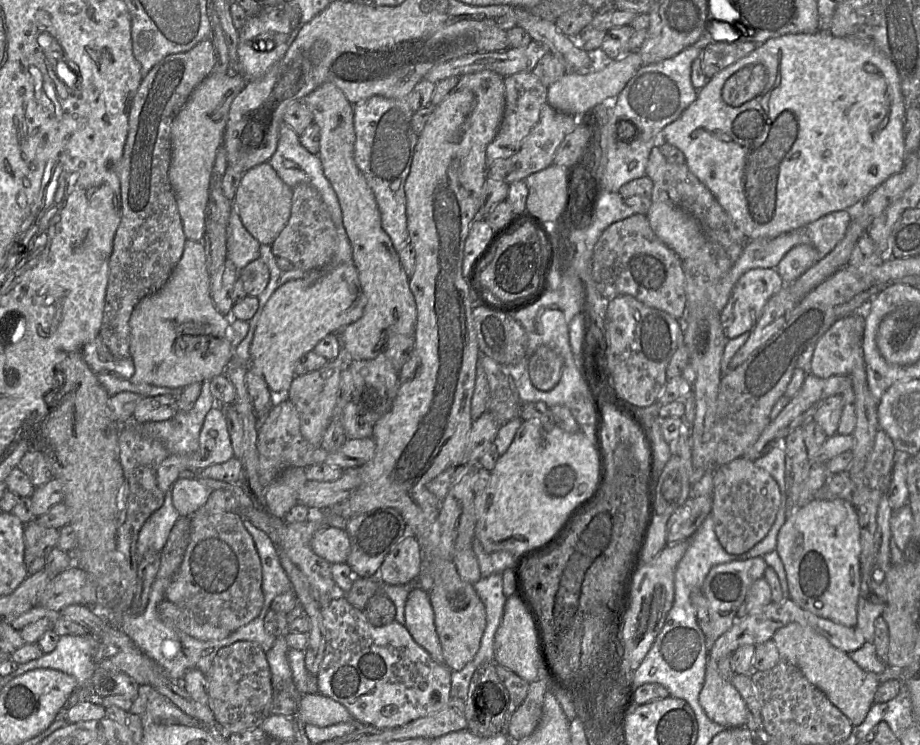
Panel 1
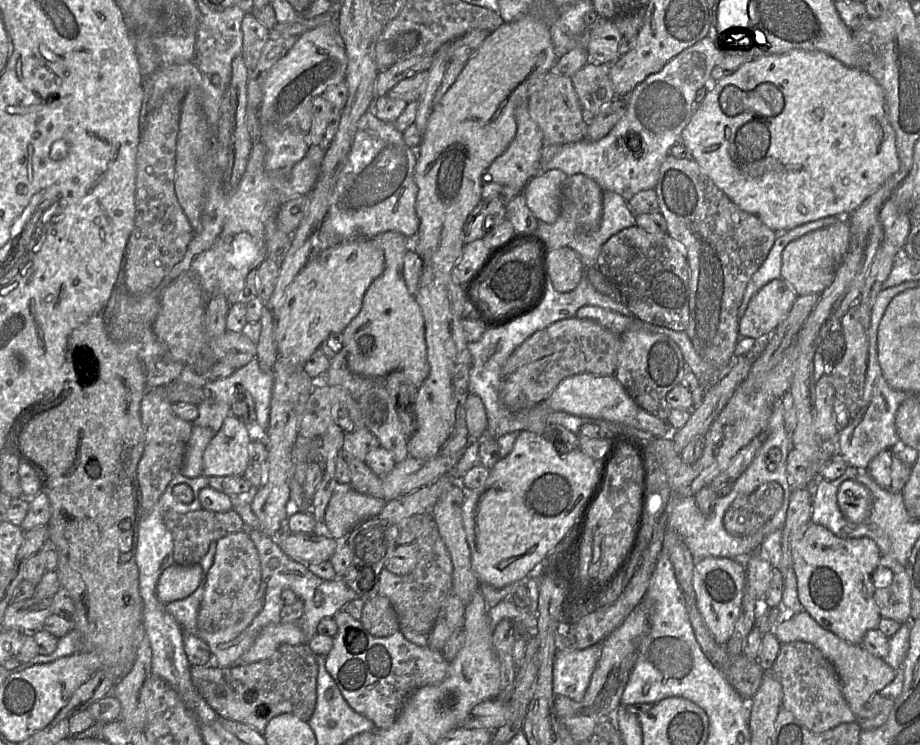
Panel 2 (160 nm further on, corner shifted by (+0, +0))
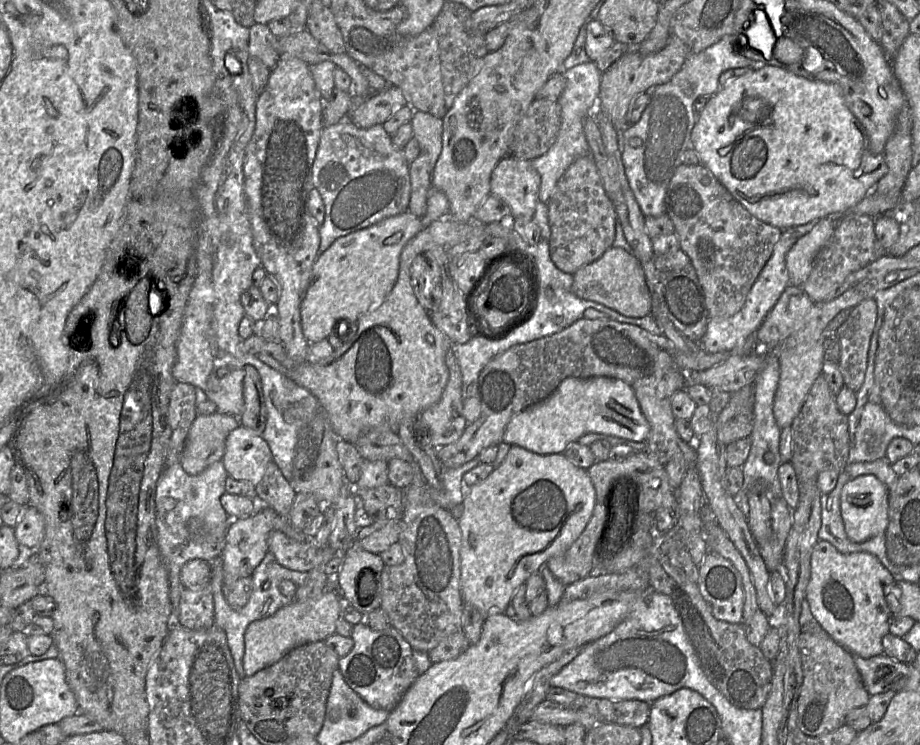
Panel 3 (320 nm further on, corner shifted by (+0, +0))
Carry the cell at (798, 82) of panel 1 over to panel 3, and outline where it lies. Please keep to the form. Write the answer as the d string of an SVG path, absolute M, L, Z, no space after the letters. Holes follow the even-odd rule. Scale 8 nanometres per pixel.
M772 65L755 69L752 74L743 75L720 86L716 95L708 100L703 110L697 114L695 125L691 131L691 147L697 152L700 163L714 174L749 213L781 230L826 217L840 219L840 216L849 212L864 199L888 172L884 154L875 155L870 151L867 132L847 107L842 91L837 84L807 79Z

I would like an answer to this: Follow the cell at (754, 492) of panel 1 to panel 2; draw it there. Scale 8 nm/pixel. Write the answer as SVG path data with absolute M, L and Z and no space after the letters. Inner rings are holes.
M767 481L748 495L740 494L732 502L724 514L723 525L726 531L733 536L746 536L763 529L768 521L783 504L784 490L776 481Z

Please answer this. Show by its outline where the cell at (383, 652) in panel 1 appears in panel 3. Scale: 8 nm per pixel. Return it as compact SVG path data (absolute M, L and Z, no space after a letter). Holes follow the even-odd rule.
M358 623L353 625L351 638L354 641L353 648L346 656L339 658L338 670L341 672L348 686L367 704L375 709L392 711L408 688L420 675L412 656L413 649L401 633L393 627L376 631L365 623Z

